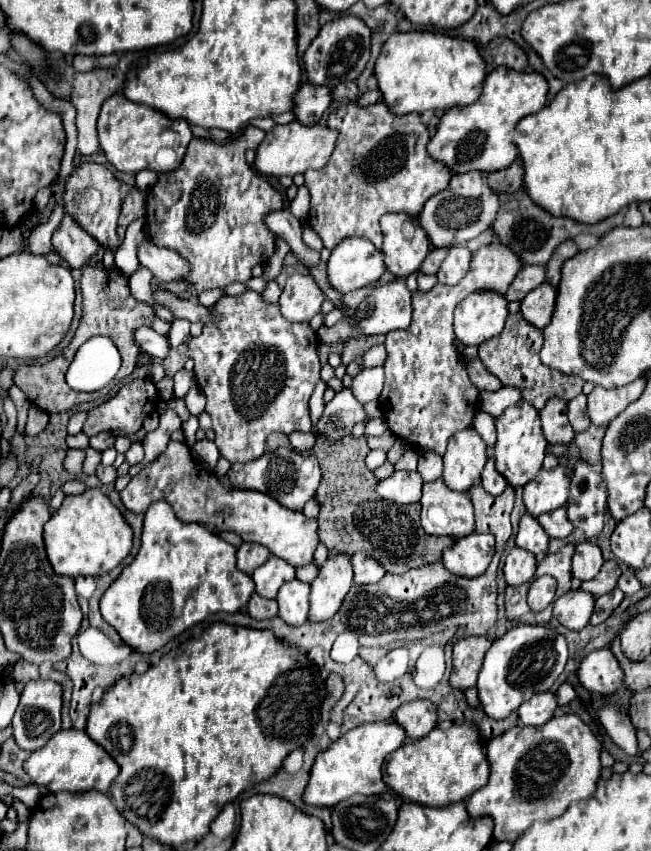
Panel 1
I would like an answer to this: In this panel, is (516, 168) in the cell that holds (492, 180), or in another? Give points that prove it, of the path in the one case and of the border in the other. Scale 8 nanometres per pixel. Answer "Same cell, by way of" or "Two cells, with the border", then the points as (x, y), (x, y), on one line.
Same cell, by way of (505, 181)

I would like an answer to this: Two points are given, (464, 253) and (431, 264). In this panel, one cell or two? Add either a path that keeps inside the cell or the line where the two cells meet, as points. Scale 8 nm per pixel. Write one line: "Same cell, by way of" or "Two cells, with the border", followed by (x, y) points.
Two cells, with the border (435, 275), (438, 273), (450, 247)

